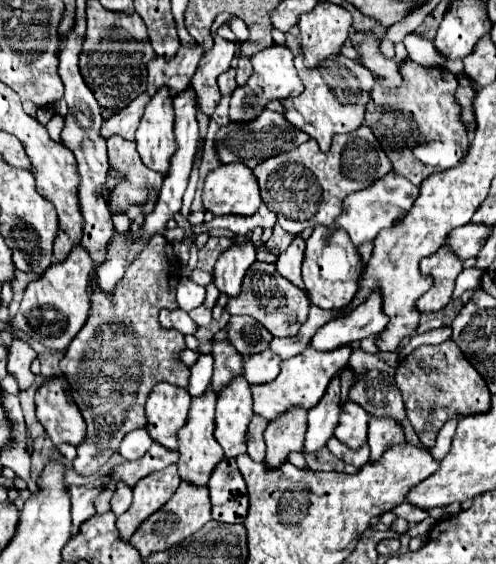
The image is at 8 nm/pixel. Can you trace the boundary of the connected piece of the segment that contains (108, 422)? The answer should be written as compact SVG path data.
M155 235L149 239L149 245L139 253L139 257L131 263L129 271L115 287L115 293L111 293L111 295L99 293L99 289L95 287L95 283L91 279L93 295L91 295L89 319L83 325L83 329L77 333L77 337L71 341L63 361L61 361L61 371L67 377L75 403L81 409L81 415L87 423L87 437L77 447L77 457L73 461L73 469L83 477L99 473L99 469L105 465L105 461L119 449L123 437L129 431L147 425L145 399L155 383L167 381L167 383L173 383L179 387L187 387L187 365L175 361L175 357L173 357L177 351L181 351L185 347L185 339L179 331L163 329L159 325L159 317L157 317L159 309L177 307L175 287L179 283L179 277L181 277L179 259L175 257L171 243L163 235Z

